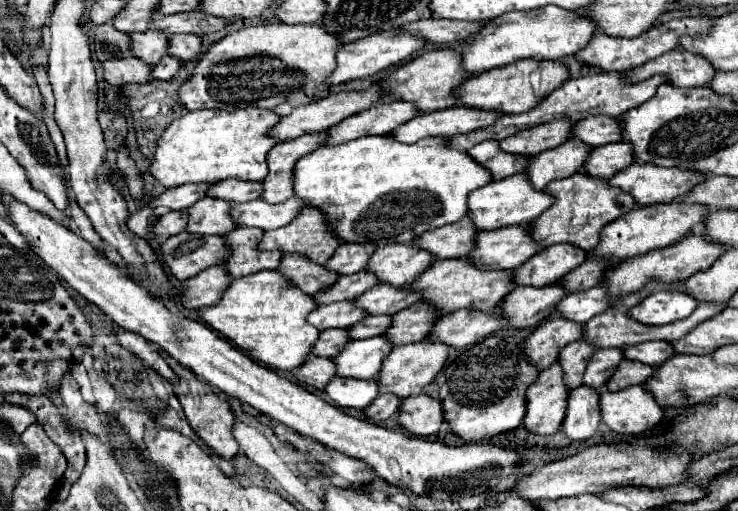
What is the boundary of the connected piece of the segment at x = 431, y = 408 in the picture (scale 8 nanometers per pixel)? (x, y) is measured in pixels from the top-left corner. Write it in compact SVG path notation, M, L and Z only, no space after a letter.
M412 394L402 400L396 422L410 434L422 438L432 436L444 428L444 422L440 422L440 402L428 398L426 394Z

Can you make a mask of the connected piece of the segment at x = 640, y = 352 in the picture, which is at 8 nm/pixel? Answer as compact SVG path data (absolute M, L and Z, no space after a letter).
M656 340L644 342L644 344L634 344L634 346L622 346L620 350L622 350L624 358L638 360L648 366L660 366L660 362L674 356L674 350L668 342L656 342Z

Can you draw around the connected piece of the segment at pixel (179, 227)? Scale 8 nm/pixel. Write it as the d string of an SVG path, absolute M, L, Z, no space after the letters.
M184 210L168 212L152 224L152 234L160 239L166 239L180 232L184 232Z

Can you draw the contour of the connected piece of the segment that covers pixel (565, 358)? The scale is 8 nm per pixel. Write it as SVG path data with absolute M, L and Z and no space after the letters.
M584 340L570 342L568 346L564 346L564 350L560 350L556 362L562 366L566 388L578 388L582 384L584 368L586 368L588 358L592 356L594 350L596 348Z

